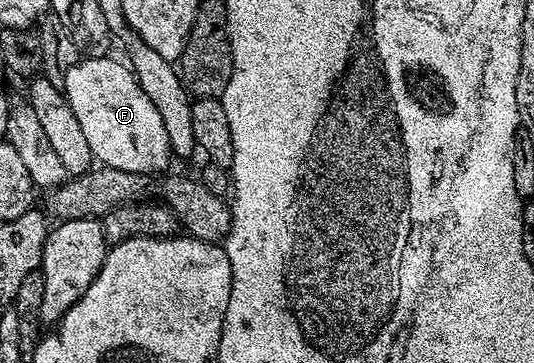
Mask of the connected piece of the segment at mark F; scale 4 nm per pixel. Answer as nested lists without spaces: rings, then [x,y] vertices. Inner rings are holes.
[[[114,56],[101,58],[83,57],[66,74],[61,85],[72,112],[76,112],[76,120],[80,120],[80,128],[88,139],[88,148],[92,148],[95,159],[102,166],[120,168],[133,174],[153,174],[165,171],[172,159],[168,128],[156,112],[156,104],[148,100],[144,88],[140,88],[138,78],[125,61],[117,62]]]

